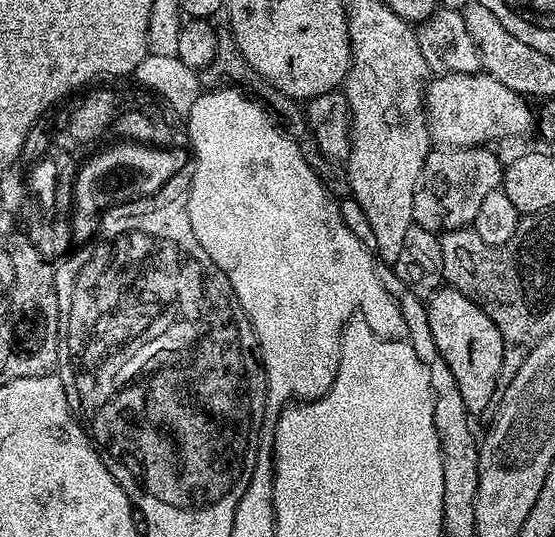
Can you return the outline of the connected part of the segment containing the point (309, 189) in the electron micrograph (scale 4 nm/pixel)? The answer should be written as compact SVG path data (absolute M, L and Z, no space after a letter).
M223 88L221 90L206 90L198 95L196 104L192 104L192 112L188 116L188 142L194 145L194 175L192 188L188 196L188 220L192 220L192 232L196 232L196 240L200 248L224 272L228 284L232 284L232 292L236 292L236 300L240 308L248 316L250 326L254 330L254 340L260 351L262 368L266 372L266 404L271 411L278 412L287 404L295 400L313 400L328 392L338 375L340 368L340 348L342 347L342 330L348 319L355 317L359 312L361 317L368 320L372 332L376 336L404 342L409 339L408 324L402 315L400 304L394 295L388 292L384 278L378 275L374 267L375 255L367 243L361 242L344 224L344 216L340 212L335 197L326 190L325 184L318 178L308 161L301 155L299 143L276 125L275 119L253 97L247 96L238 88Z

